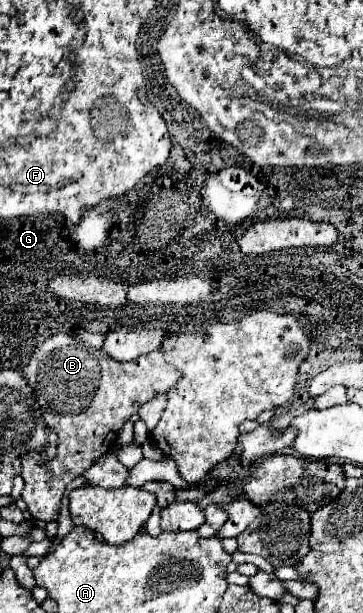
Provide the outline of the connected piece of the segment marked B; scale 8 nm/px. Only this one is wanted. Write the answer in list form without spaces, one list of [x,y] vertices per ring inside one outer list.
[[[64,334],[48,338],[30,358],[22,374],[34,390],[44,422],[58,434],[54,458],[42,460],[36,452],[30,452],[22,460],[22,478],[26,482],[22,500],[34,520],[46,522],[58,520],[64,488],[74,478],[82,476],[100,456],[110,452],[122,424],[130,420],[142,404],[156,394],[166,394],[182,378],[174,366],[166,364],[162,350],[154,350],[130,362],[114,362],[100,348],[86,346]]]

